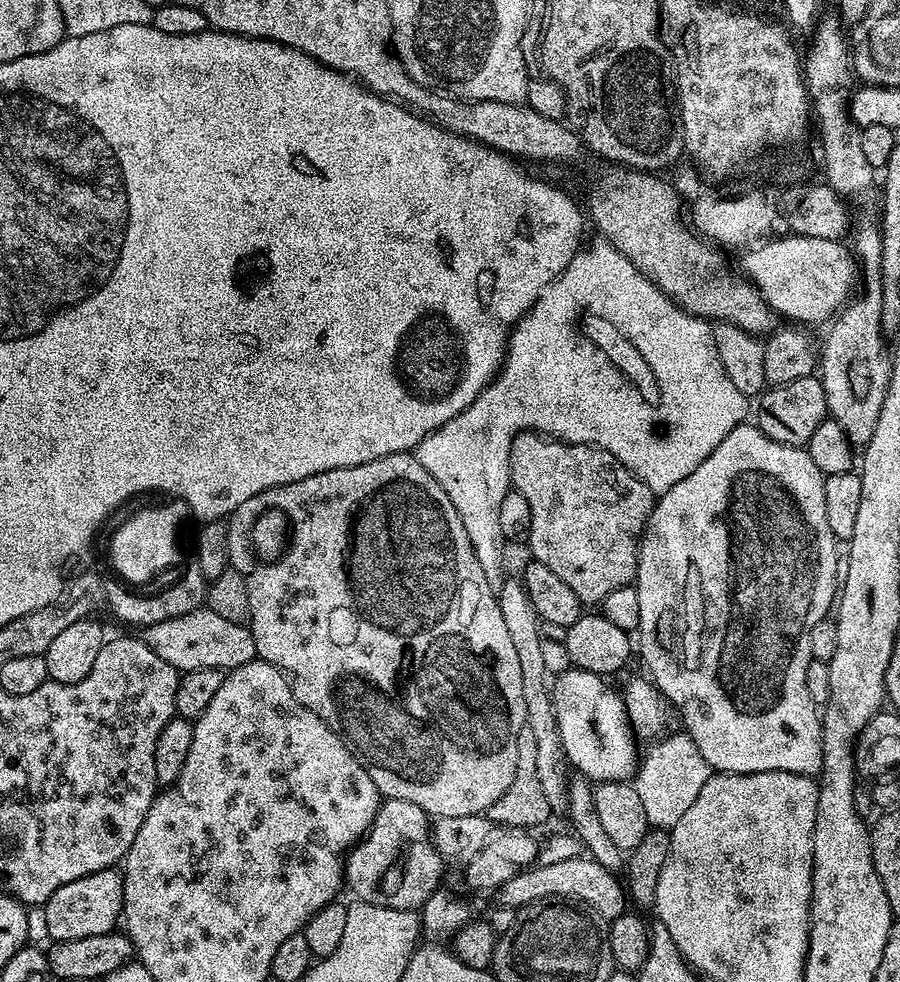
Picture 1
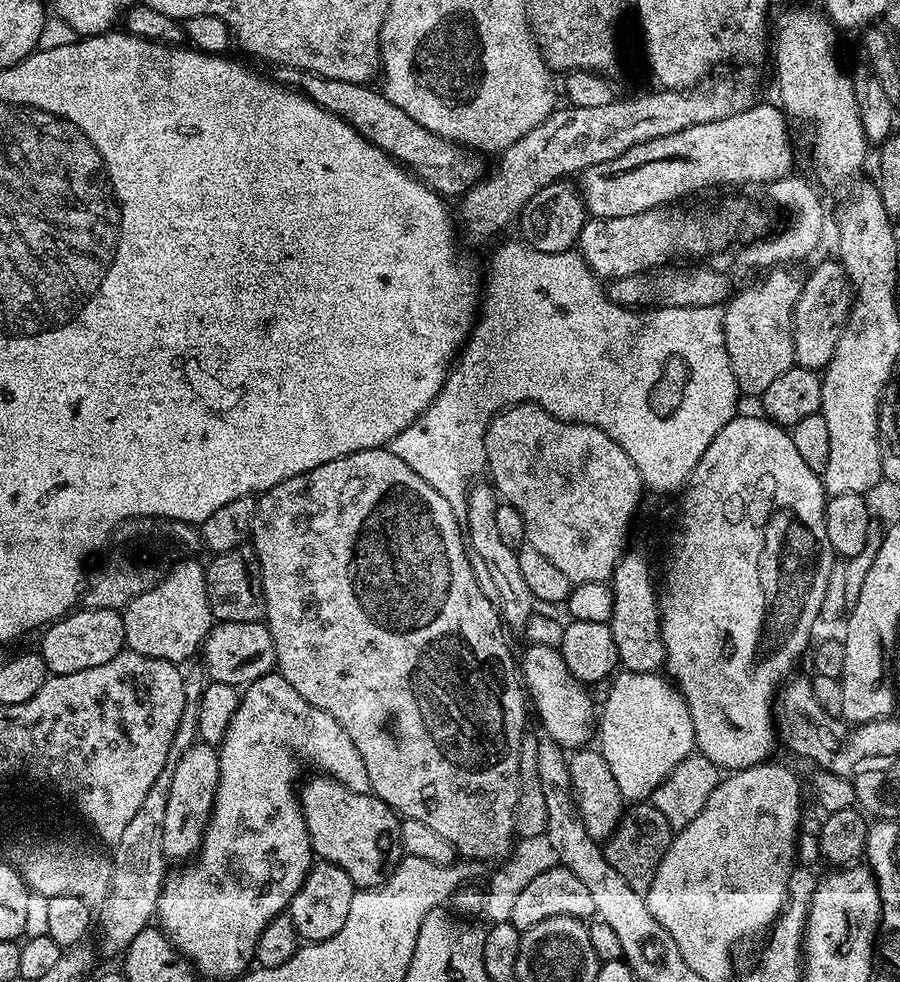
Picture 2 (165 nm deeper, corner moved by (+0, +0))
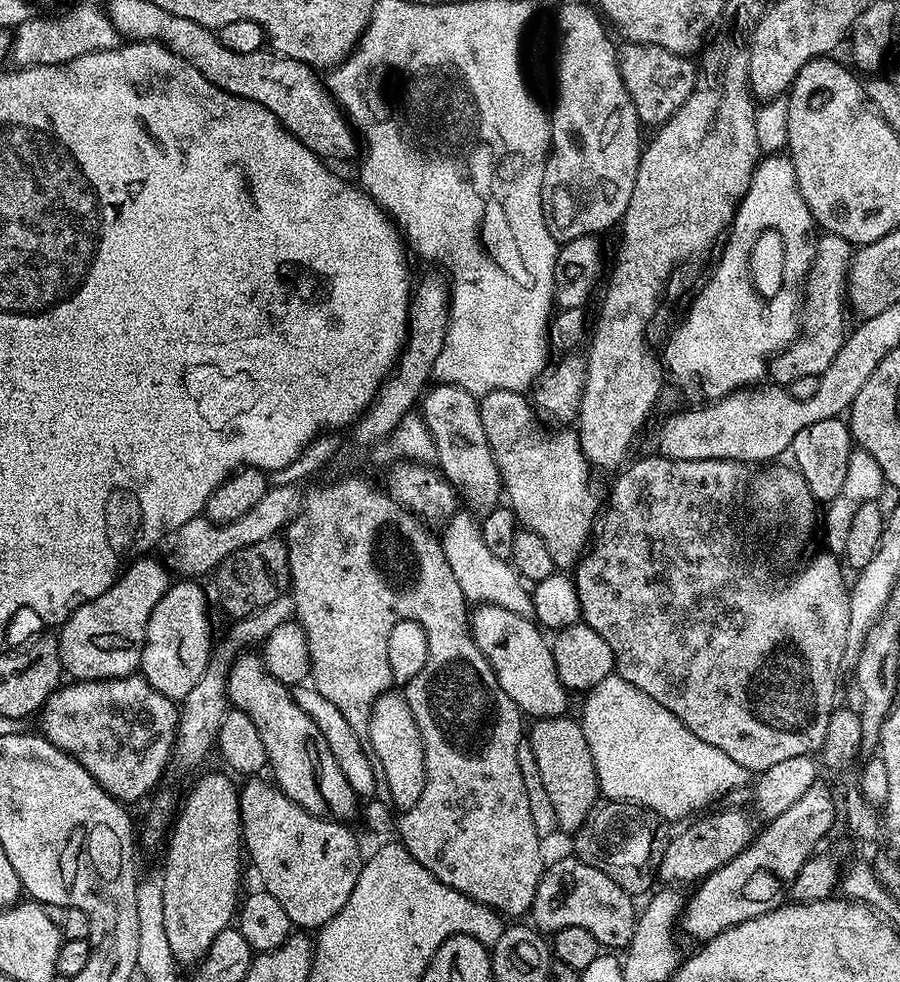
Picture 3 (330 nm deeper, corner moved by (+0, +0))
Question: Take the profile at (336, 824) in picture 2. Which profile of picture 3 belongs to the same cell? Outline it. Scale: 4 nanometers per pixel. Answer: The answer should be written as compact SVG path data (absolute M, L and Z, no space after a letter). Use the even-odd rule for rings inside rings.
M242 655L233 659L228 670L228 702L235 711L246 714L258 729L262 746L266 746L268 768L276 787L310 814L341 822L351 821L351 816L358 812L358 797L350 782L346 782L342 766L338 766L334 754L330 754L322 730L318 730L314 718L298 706L289 685L278 682L264 669L259 655Z

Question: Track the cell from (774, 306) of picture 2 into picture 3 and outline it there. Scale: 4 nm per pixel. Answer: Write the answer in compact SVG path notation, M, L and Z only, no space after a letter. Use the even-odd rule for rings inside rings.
M824 232L821 237L816 240L816 257L802 285L802 307L798 313L802 331L783 352L773 356L768 365L767 375L781 386L792 384L798 378L820 377L826 366L834 362L834 354L838 354L844 344L844 308L846 312L846 293L854 248L838 234Z

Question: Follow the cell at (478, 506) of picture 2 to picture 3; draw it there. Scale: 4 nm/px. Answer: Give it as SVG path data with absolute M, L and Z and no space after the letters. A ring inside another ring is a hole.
M436 382L423 393L418 412L424 417L424 424L432 435L436 447L435 463L439 471L445 480L452 483L463 507L483 518L487 512L494 510L501 503L502 481L500 468L486 438L486 430L482 430L477 397L453 384Z

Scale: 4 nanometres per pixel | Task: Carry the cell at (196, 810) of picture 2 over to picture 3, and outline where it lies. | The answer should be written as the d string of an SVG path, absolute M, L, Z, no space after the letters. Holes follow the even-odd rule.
M208 772L189 790L176 829L173 832L171 829L166 842L168 853L164 856L162 873L166 942L170 942L172 959L180 966L199 964L214 938L229 928L238 912L238 901L242 896L240 793L238 784L235 784L237 781L228 776Z

